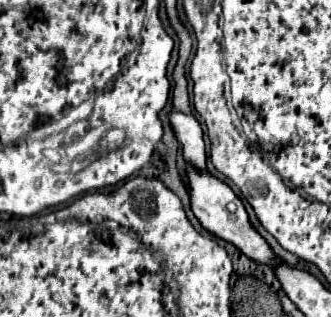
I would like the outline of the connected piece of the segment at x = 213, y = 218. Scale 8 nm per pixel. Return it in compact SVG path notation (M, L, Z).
M187 165L185 173L187 173L189 195L191 195L191 211L199 219L199 223L201 223L201 227L205 231L213 233L215 237L219 237L223 241L229 241L231 245L235 245L239 251L243 251L247 257L251 257L257 263L267 263L269 267L275 267L281 261L271 251L271 247L267 245L267 241L253 229L253 225L249 223L249 217L247 217L247 211L243 207L241 199L233 193L233 189L229 185L225 185L223 181L219 181L211 173L197 171L191 165Z

